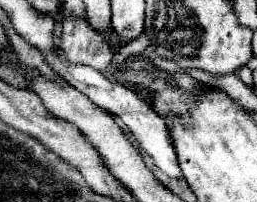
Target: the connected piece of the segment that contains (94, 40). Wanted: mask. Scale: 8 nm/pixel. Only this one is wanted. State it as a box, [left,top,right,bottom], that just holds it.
[60,17,112,71]

